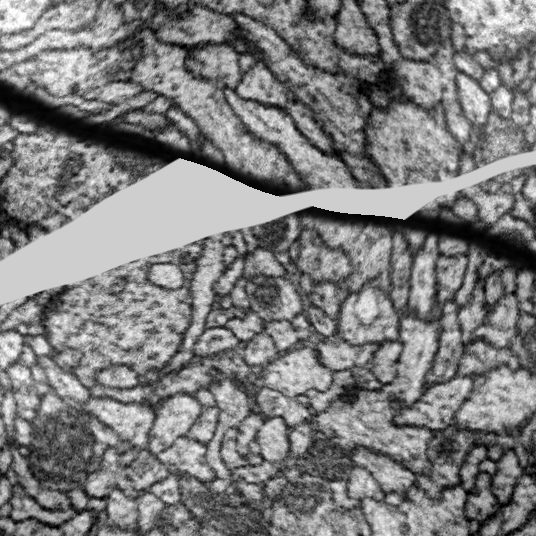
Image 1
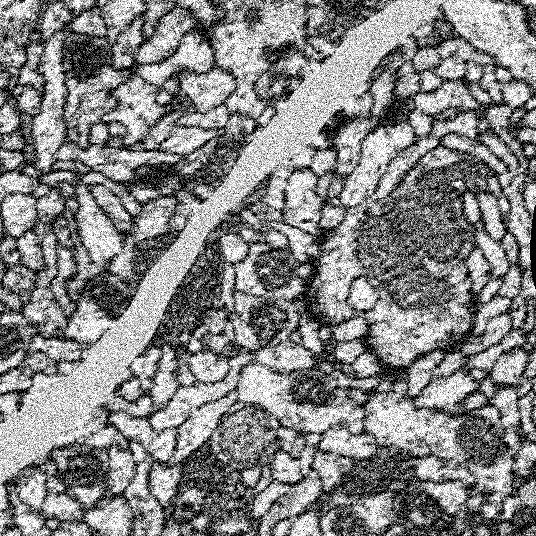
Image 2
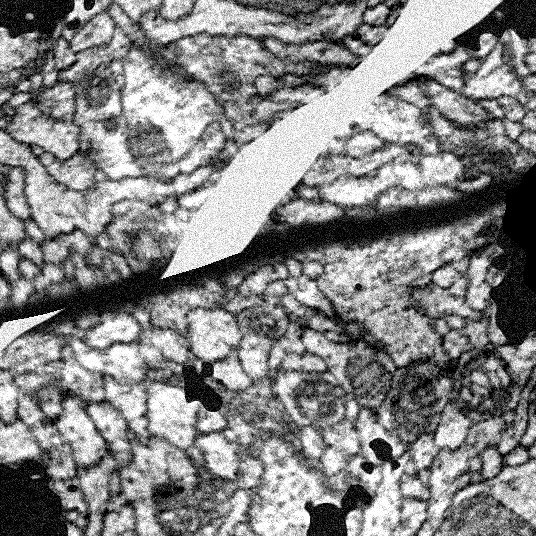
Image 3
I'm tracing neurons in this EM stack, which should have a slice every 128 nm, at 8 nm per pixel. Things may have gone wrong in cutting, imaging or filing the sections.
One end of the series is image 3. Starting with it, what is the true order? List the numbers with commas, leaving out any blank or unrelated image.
3, 1, 2

